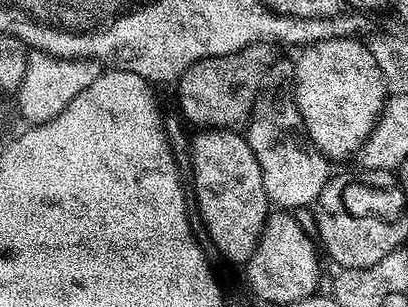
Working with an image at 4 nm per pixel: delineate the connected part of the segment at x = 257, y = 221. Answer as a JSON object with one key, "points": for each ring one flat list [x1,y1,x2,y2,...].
{"points":[[208,129,198,130,196,134,191,139,191,189,198,195,202,223,222,260,248,264,271,214,267,189,263,189,263,169,259,169,259,161,255,161,255,153,244,134]]}

